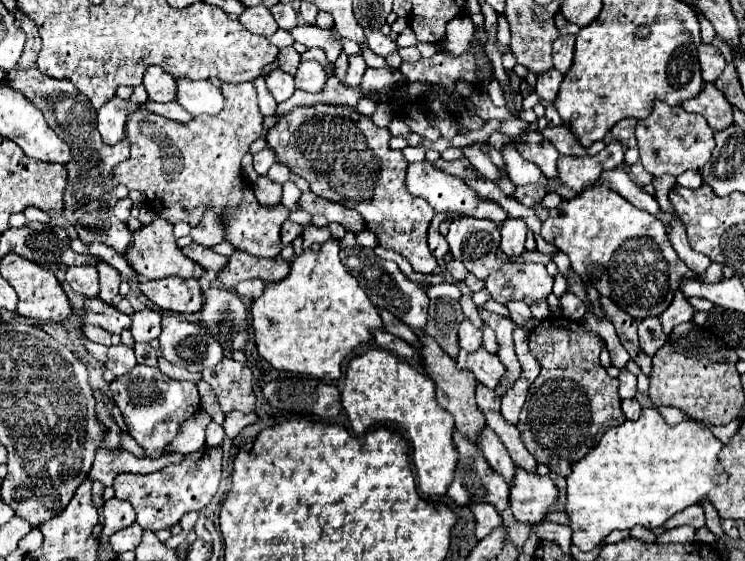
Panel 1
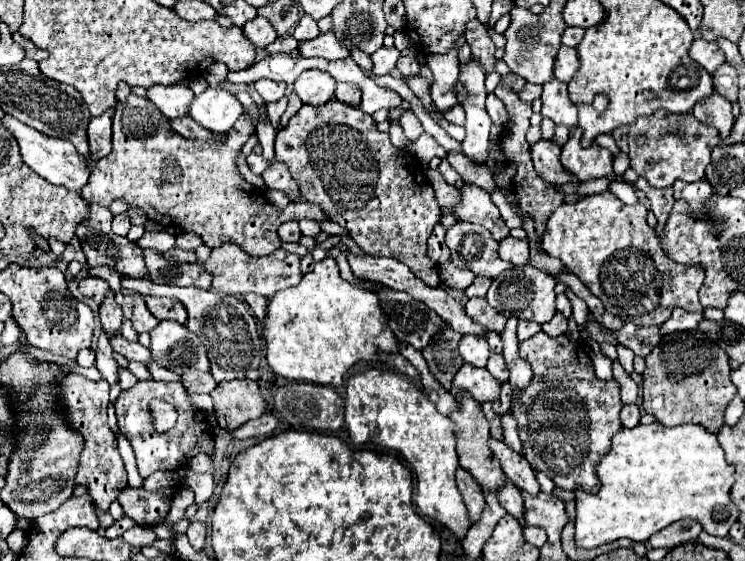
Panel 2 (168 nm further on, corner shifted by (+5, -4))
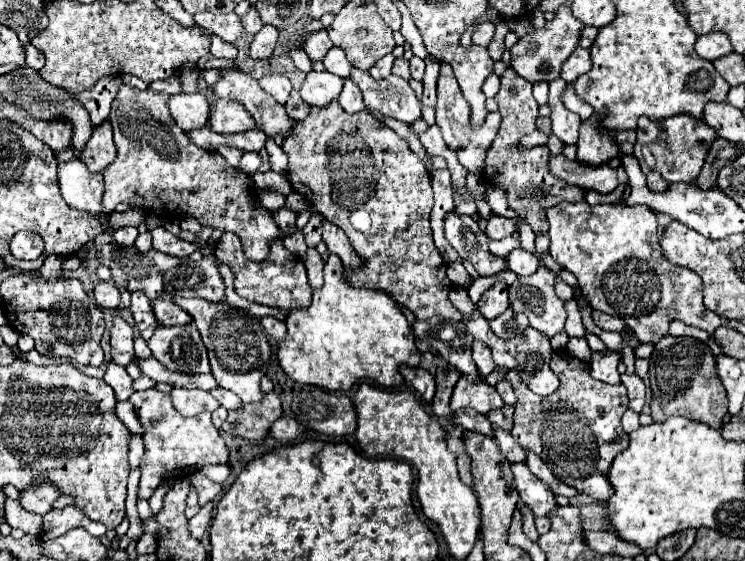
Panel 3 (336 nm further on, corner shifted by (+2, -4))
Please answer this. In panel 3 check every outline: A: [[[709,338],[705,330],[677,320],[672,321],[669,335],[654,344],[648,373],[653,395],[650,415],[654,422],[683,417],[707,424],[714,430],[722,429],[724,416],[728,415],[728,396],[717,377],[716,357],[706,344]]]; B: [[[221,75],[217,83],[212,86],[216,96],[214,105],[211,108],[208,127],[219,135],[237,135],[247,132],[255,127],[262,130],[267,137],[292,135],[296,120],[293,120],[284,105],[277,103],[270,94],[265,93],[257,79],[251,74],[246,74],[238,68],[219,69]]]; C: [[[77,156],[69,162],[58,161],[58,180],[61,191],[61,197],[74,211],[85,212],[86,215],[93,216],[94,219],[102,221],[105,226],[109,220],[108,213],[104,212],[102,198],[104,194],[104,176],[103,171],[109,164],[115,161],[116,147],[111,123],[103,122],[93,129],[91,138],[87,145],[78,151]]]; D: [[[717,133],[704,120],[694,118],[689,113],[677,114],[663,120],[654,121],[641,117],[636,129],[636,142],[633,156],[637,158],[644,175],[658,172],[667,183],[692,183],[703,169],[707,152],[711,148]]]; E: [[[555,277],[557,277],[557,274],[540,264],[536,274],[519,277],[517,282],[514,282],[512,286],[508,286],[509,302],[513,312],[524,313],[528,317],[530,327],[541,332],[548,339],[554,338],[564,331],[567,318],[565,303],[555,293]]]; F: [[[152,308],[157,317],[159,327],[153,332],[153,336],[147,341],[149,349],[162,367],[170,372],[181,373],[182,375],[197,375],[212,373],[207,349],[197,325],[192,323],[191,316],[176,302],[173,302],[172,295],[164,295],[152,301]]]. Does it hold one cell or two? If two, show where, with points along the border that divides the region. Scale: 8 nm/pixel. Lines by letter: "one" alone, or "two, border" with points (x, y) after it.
A: two, border (669, 335), (688, 336), (705, 343)
B: two, border (216, 99), (226, 98), (238, 102), (252, 116), (256, 126)
C: two, border (77, 156), (89, 171), (102, 173)
D: one
E: one
F: two, border (191, 323), (175, 325), (159, 325)

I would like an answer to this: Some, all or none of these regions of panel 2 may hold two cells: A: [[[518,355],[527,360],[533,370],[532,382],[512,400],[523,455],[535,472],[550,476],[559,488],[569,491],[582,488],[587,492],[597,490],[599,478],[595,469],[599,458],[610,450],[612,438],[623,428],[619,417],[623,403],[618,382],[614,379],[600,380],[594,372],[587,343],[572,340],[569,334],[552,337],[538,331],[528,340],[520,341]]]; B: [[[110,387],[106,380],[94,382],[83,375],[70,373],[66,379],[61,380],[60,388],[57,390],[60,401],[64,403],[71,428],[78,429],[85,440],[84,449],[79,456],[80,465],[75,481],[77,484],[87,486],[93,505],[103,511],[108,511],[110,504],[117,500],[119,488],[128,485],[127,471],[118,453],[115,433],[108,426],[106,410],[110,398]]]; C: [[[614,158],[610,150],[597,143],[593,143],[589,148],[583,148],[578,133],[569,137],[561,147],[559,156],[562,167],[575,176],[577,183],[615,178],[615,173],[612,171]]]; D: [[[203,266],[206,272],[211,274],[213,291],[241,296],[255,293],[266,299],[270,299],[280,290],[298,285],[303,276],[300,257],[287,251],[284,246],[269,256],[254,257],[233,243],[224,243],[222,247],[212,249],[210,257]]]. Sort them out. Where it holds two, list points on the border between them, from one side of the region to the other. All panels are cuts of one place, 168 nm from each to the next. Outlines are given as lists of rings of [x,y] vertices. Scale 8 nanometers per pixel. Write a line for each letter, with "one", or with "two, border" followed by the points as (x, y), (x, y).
A: one
B: one
C: one
D: one

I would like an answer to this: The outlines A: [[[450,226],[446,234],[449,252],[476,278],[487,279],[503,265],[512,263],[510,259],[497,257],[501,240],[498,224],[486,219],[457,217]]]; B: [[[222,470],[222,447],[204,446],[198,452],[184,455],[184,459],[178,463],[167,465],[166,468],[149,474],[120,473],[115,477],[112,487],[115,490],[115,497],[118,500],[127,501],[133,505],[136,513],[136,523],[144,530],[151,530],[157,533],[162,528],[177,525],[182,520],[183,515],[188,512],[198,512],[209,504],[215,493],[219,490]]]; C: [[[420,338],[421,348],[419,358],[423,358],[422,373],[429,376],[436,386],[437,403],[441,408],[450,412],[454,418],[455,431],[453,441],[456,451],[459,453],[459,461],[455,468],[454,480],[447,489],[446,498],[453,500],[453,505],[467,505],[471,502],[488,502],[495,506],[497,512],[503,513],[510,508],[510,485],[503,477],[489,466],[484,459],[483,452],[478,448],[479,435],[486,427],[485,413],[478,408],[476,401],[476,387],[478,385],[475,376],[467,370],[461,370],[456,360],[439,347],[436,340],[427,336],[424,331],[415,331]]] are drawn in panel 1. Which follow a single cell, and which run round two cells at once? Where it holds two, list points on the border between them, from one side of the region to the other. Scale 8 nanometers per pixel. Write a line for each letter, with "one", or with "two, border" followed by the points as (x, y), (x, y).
A: one
B: one
C: two, border (455, 430), (458, 430), (467, 440), (476, 444)

